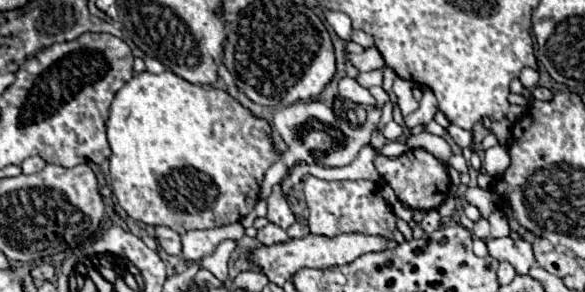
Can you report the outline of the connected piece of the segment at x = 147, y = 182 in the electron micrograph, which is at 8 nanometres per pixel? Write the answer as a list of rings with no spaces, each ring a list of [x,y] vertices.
[[[171,71],[153,75],[135,73],[131,81],[115,95],[107,139],[111,145],[111,185],[113,195],[129,217],[147,225],[165,225],[185,235],[193,229],[213,229],[239,223],[259,201],[261,181],[267,169],[279,161],[273,149],[271,125],[255,117],[235,97],[217,87],[191,85]]]

